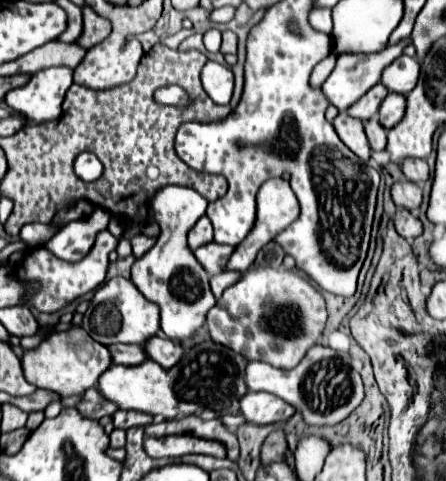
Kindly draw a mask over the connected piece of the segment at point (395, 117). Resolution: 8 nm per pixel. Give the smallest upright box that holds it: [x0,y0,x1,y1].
[378,93,406,129]

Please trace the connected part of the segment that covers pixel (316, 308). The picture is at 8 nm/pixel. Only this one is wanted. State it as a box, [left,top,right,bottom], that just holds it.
[206,267,326,369]

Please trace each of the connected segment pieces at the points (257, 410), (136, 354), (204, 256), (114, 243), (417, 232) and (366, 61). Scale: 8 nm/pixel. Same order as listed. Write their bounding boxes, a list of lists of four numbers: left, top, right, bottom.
[[240,391,296,425],[108,345,148,365],[194,243,232,275],[16,231,118,313],[394,211,422,241],[322,41,406,111]]

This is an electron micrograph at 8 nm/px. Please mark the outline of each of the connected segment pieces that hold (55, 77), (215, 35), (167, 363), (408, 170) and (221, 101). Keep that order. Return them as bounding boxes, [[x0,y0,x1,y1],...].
[[4,67,72,123],[204,29,220,53],[144,335,184,369],[402,159,430,183],[202,61,234,105]]

